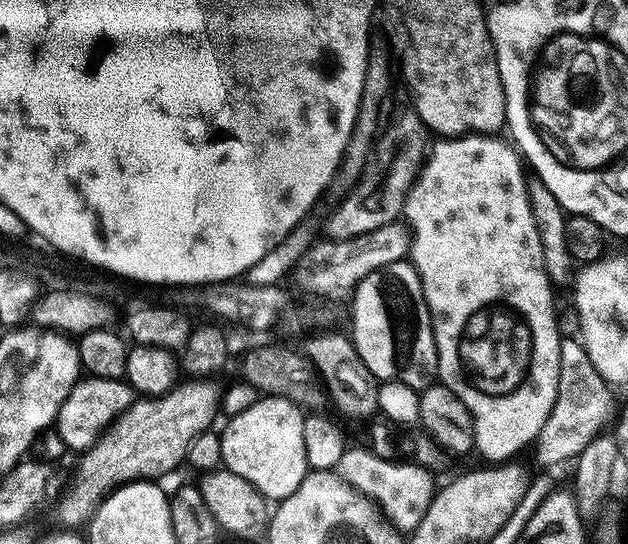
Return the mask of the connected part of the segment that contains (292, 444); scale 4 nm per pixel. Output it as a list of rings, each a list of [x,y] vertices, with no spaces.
[[[263,395],[248,410],[229,417],[225,421],[226,429],[221,429],[222,463],[221,467],[228,469],[232,474],[240,474],[240,478],[248,478],[256,490],[265,496],[267,501],[277,502],[288,498],[304,482],[308,465],[304,454],[304,422],[306,416],[303,409],[283,397]]]

